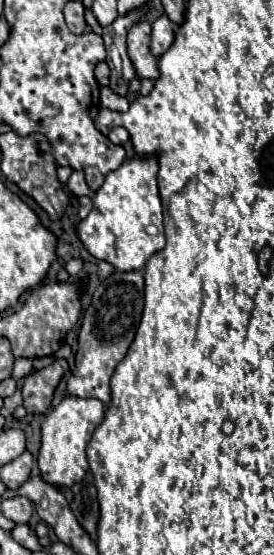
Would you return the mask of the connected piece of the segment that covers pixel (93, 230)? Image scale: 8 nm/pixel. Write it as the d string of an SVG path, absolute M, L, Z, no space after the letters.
M134 157L112 171L92 199L92 213L78 225L84 247L100 261L108 261L116 271L142 271L146 261L164 249L162 201L157 184L156 157Z

